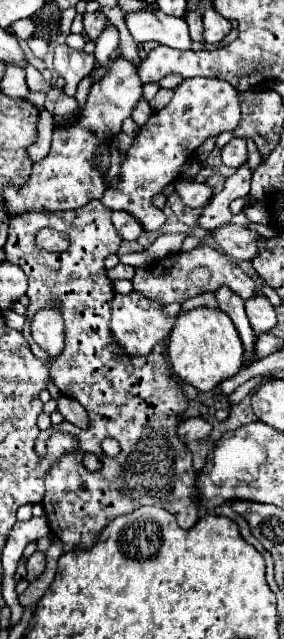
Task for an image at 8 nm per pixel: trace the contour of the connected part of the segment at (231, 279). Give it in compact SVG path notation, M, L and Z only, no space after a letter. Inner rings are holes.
M208 245L196 247L188 253L180 251L176 255L170 255L170 257L164 257L160 261L152 263L146 269L136 269L132 285L134 285L134 291L138 291L140 295L154 299L162 305L174 303L174 301L180 303L202 291L216 291L216 287L222 287L222 285L228 285L242 299L248 299L254 295L254 287L256 287L256 283L240 267L236 267L236 263L232 259L228 259L218 249L208 247Z

